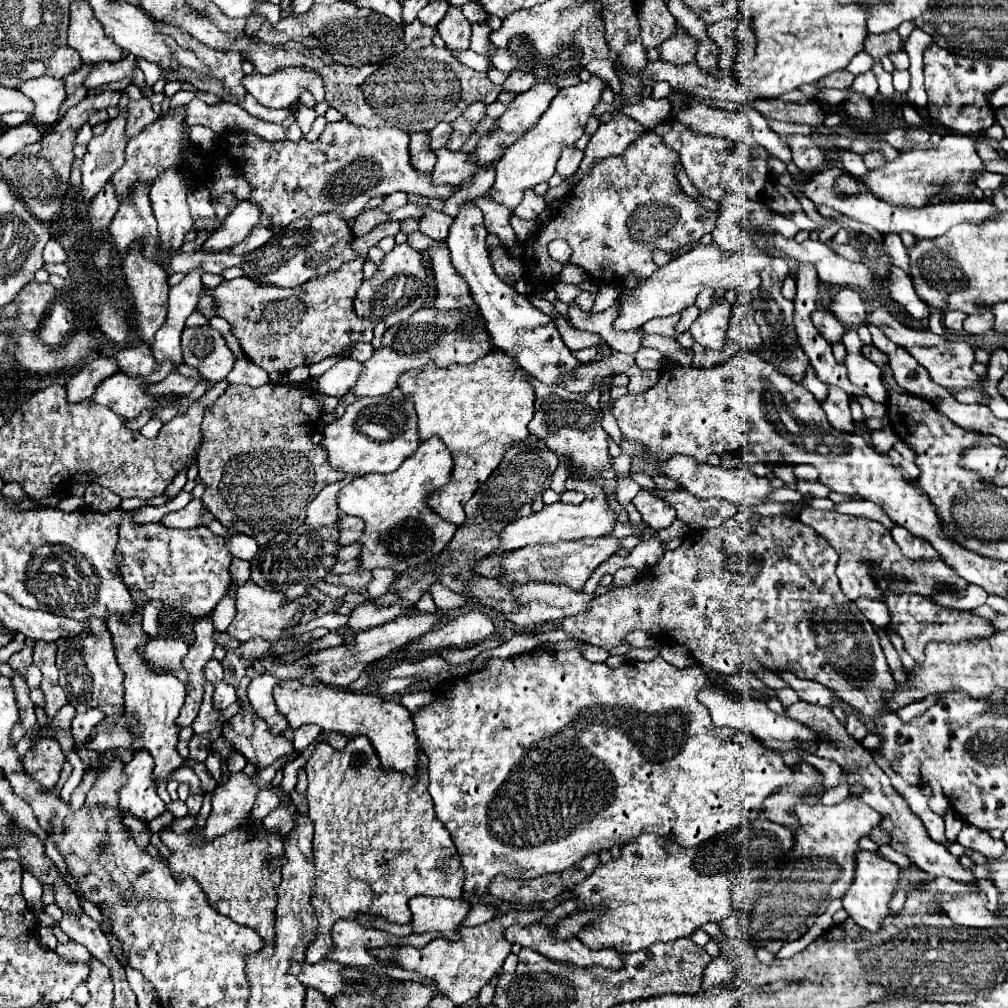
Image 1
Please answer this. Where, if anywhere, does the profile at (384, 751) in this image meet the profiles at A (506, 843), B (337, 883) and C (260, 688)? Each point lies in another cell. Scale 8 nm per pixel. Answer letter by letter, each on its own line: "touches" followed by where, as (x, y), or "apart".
A: touches (416, 732)
B: touches (379, 759)
C: touches (276, 706)

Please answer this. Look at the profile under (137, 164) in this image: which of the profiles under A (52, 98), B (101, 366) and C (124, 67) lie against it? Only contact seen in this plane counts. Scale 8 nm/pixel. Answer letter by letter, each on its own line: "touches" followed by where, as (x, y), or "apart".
A: apart
B: apart
C: apart

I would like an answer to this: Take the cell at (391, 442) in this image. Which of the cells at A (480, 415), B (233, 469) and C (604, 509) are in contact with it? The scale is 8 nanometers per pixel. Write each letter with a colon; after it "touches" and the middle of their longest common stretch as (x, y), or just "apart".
A: touches (413, 408)
B: touches (328, 460)
C: apart

